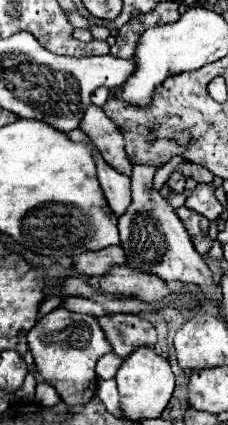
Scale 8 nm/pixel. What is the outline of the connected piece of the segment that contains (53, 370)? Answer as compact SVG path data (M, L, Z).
M56 308L50 314L42 316L26 338L40 376L56 388L62 400L68 400L72 404L90 402L90 398L96 394L98 382L94 372L96 360L112 352L112 344L108 342L104 330L100 328L98 318Z

